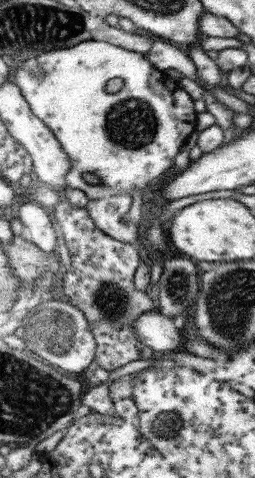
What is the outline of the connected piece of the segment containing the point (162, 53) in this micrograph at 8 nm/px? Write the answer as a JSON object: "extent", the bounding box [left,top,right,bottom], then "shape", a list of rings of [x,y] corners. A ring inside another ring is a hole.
{"extent":[148,39,200,81],"shape":[[[164,39],[157,41],[149,53],[148,58],[164,72],[167,69],[175,69],[183,76],[200,81],[199,66],[190,54],[181,51],[181,47],[173,45],[173,42]]]}

